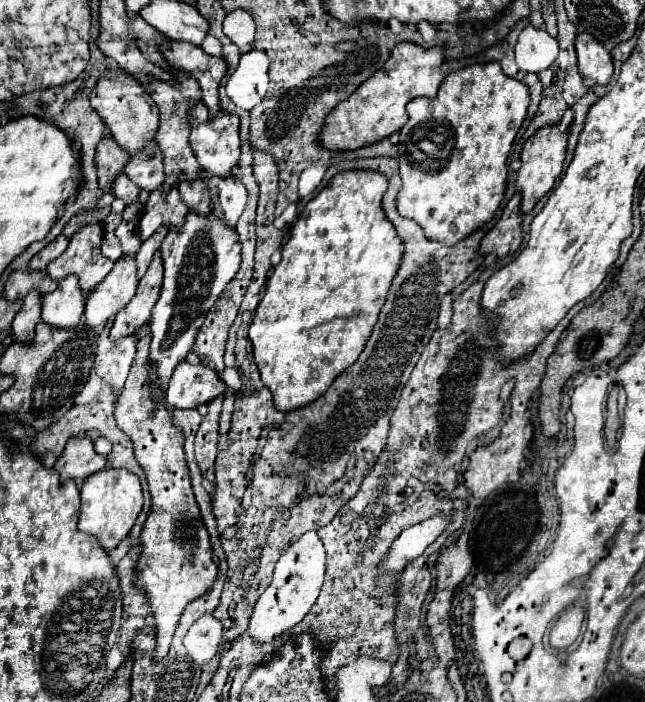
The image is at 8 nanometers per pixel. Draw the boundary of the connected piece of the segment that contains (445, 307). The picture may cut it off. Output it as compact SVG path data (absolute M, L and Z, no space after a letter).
M446 294L442 298L442 306L440 306L440 316L438 316L438 328L446 328L446 324L450 324L450 318L452 318L452 294Z

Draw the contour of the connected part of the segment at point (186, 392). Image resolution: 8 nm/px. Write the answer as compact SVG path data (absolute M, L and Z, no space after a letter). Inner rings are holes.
M182 360L170 376L166 400L172 408L198 408L200 404L224 394L224 390L226 384L222 384L214 368Z

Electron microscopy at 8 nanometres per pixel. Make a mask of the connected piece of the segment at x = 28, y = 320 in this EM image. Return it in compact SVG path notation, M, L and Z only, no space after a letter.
M30 290L30 294L24 298L22 310L16 314L12 322L12 334L20 342L30 342L34 338L34 328L40 322L40 310L42 310L42 296L36 290Z

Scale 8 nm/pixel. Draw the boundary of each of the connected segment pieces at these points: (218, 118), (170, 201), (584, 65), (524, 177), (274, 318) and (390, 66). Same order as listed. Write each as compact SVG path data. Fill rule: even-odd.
M220 110L206 122L200 122L194 116L190 126L190 146L200 162L200 168L214 176L230 174L240 158L238 116Z
M176 186L166 196L164 196L162 188L156 188L154 192L150 192L144 214L140 218L140 238L146 240L162 224L180 228L186 214L188 214L188 206L184 204L184 200L180 200L180 194L178 194Z
M582 32L576 36L576 54L580 74L596 84L606 84L612 78L612 56L608 50L598 44L590 34Z
M548 124L546 128L540 128L538 132L534 132L534 136L530 136L522 148L522 168L518 170L518 178L516 178L516 188L522 194L522 214L530 212L534 208L534 204L544 198L554 182L558 180L558 176L562 174L562 166L566 160L566 146L568 146L568 132L570 130L560 130L558 124Z
M350 170L336 174L330 184L306 204L292 226L288 242L282 246L282 262L268 278L250 326L254 362L260 370L262 384L272 392L274 406L278 406L280 412L302 408L322 396L336 376L358 360L378 322L378 314L404 254L402 240L380 206L386 186L386 176L378 172Z
M412 42L398 44L386 66L378 70L370 80L362 82L356 92L352 92L330 116L326 116L326 128L322 128L322 140L318 140L326 150L356 150L370 144L376 144L388 136L392 136L396 130L402 130L402 126L408 122L406 104L418 96L434 98L438 92L440 82L446 74L442 74L444 64L444 50L440 46L436 48L422 48Z

